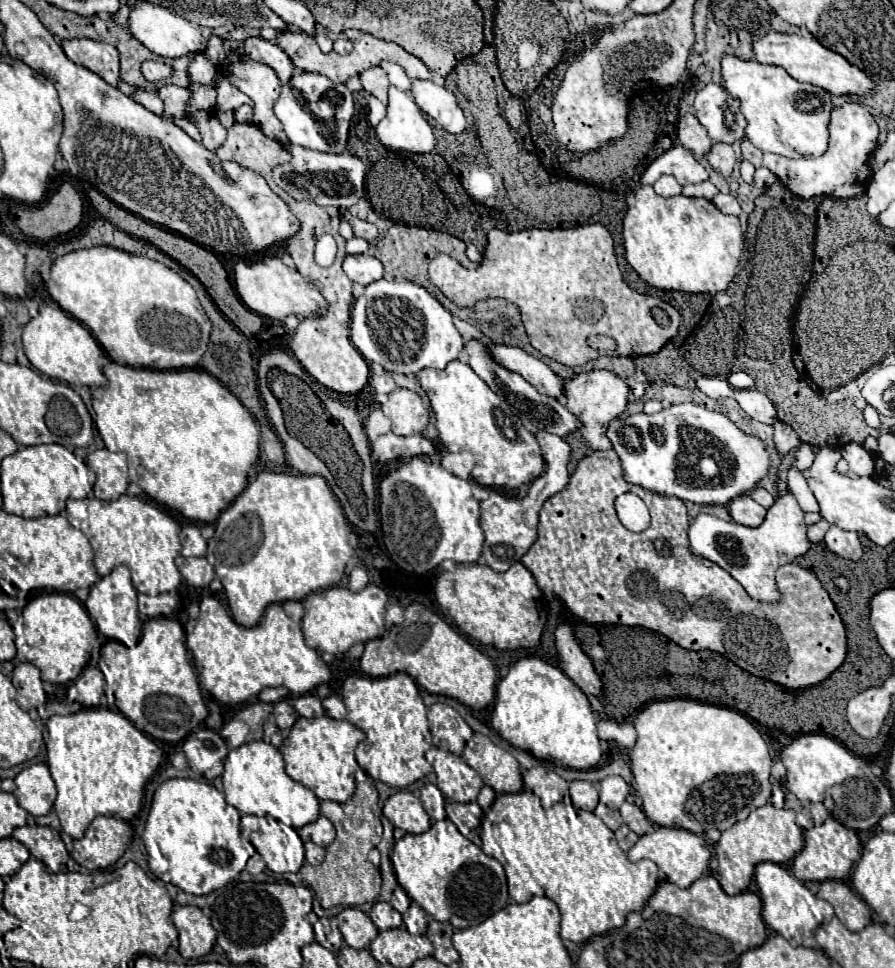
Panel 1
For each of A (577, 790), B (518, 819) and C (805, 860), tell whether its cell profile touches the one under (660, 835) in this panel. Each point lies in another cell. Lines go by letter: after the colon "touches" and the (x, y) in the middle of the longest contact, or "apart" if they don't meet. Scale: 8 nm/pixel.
A: apart
B: touches (627, 855)
C: apart

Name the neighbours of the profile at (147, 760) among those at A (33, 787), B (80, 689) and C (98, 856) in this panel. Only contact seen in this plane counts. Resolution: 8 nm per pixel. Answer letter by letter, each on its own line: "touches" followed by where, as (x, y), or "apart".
A: touches (54, 784)
B: touches (89, 707)
C: touches (104, 815)

